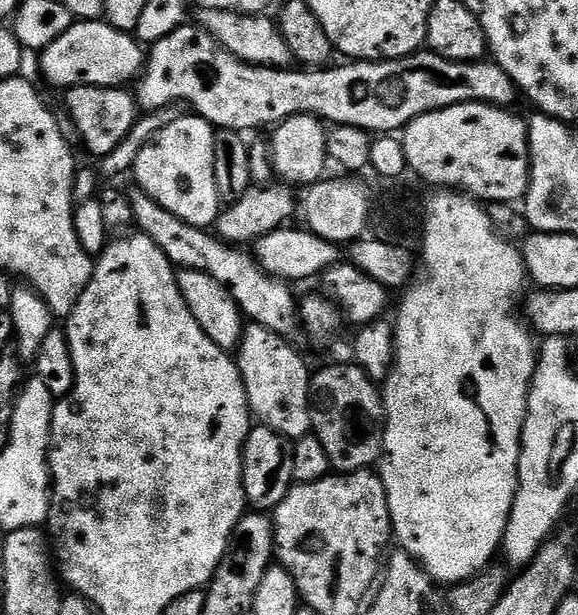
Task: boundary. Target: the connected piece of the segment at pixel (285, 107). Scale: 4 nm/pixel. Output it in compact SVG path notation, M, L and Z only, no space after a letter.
M187 24L176 28L172 36L164 36L164 40L149 47L144 69L136 82L136 97L143 111L151 112L165 106L185 104L190 110L194 109L191 111L197 117L203 118L218 130L239 132L258 130L261 126L273 128L297 114L320 118L323 123L334 126L355 126L367 132L398 132L412 120L416 120L416 116L424 116L440 108L469 102L510 108L520 98L518 85L493 60L453 62L439 54L419 52L380 62L350 60L345 64L347 66L330 64L325 68L251 66L249 62L241 62L239 58L229 54L201 25Z

